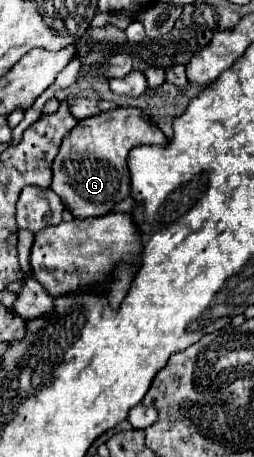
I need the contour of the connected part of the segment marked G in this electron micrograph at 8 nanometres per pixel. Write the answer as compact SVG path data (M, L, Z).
M116 108L80 120L78 126L62 140L60 152L54 158L54 180L50 188L62 198L74 218L110 214L118 202L130 196L128 152L142 144L166 146L168 138L138 108Z

